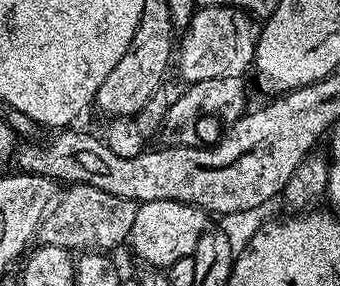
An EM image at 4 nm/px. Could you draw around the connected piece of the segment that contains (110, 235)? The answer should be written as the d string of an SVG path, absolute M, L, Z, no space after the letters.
M71 185L64 189L67 190L63 198L61 193L39 225L37 237L42 244L72 251L112 251L130 238L133 219L137 219L139 210L136 202L88 185Z

